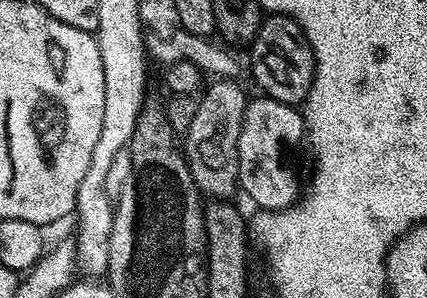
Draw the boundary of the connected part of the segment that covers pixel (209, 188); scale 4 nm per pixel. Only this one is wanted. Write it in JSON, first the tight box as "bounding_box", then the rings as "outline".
{"bounding_box":[182,78,246,198],"outline":[[[216,78],[199,93],[193,121],[186,131],[188,141],[182,144],[192,180],[208,198],[228,198],[238,188],[238,134],[242,130],[246,95],[236,82],[232,78]]]}

